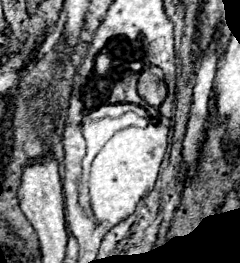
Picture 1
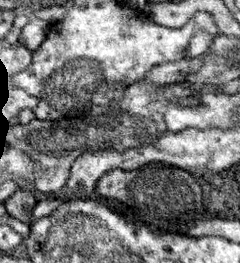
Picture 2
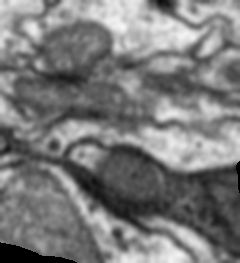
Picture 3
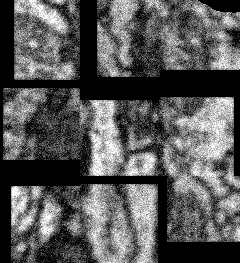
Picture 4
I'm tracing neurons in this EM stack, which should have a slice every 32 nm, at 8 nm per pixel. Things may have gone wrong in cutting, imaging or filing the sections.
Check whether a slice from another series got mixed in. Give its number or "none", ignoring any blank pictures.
1

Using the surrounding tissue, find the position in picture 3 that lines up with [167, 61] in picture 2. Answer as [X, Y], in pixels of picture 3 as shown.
[175, 55]

